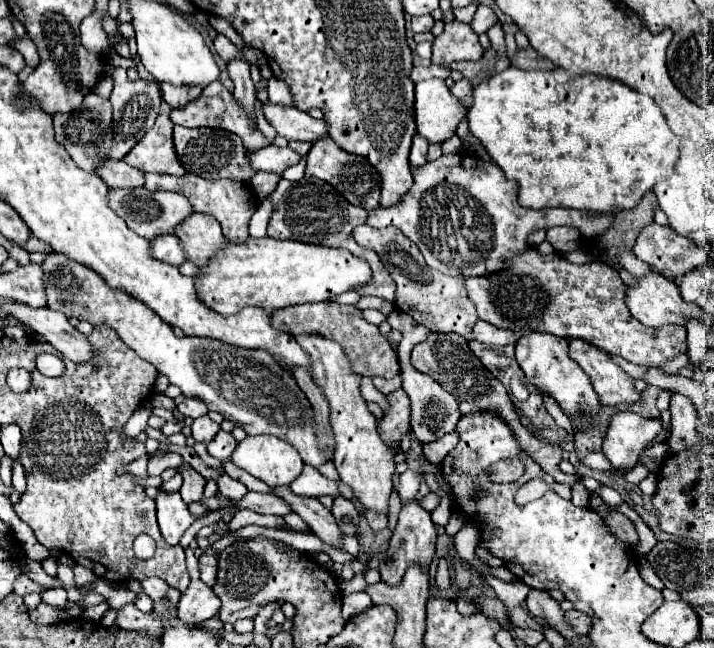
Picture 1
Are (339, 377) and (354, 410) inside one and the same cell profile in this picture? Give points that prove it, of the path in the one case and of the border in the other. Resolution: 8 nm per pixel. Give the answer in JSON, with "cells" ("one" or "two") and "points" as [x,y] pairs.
{"cells":"one","points":[[343,395]]}

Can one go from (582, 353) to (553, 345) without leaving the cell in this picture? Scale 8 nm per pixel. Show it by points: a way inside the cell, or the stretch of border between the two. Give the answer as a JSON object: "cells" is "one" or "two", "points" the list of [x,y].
{"cells":"two","points":[[569,339],[570,358],[575,360],[576,364],[590,377],[592,386],[600,399],[600,404],[603,405]]}

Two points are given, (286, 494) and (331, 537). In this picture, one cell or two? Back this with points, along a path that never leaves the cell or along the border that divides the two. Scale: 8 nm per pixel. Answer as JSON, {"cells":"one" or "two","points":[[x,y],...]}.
{"cells":"one","points":[[317,519]]}

